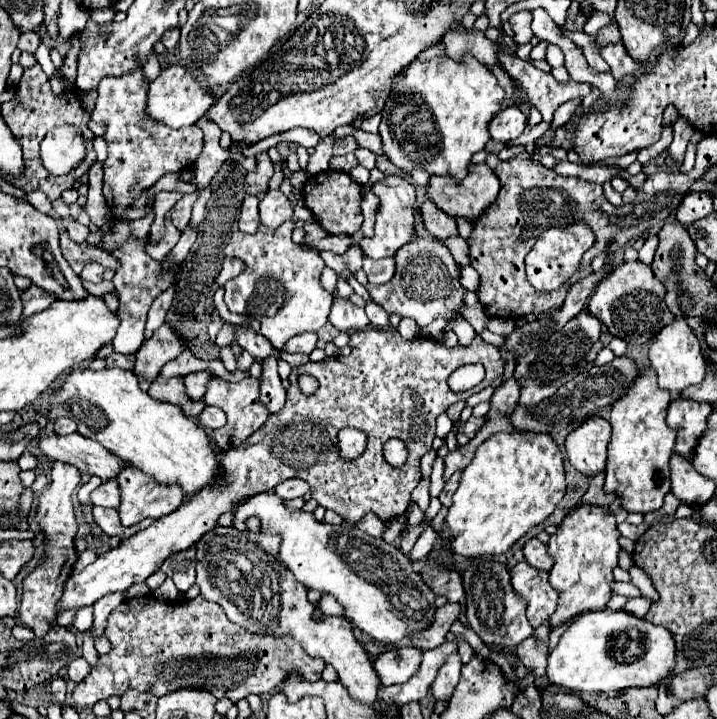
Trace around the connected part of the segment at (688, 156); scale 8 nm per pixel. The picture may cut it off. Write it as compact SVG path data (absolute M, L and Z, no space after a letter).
M690 142L687 146L687 151L684 157L683 163L679 166L679 171L686 173L693 169L695 165L695 159L696 159L696 146L698 143L692 143Z

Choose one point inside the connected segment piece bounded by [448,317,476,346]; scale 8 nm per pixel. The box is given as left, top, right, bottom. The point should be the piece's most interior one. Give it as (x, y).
(464, 331)

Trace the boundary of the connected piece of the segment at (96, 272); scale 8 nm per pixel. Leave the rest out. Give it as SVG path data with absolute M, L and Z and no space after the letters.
M89 262L85 268L83 268L83 272L81 272L81 278L83 280L87 280L87 282L93 282L93 284L97 284L97 282L101 282L103 280L103 266L99 266L97 262Z

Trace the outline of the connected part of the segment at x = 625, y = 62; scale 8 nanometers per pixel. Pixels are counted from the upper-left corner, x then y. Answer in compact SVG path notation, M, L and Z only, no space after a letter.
M621 42L611 44L611 46L605 46L601 50L601 56L611 66L611 74L617 80L623 80L627 76L635 76L637 70L639 70L639 64L627 54L627 50L625 50L625 46Z

